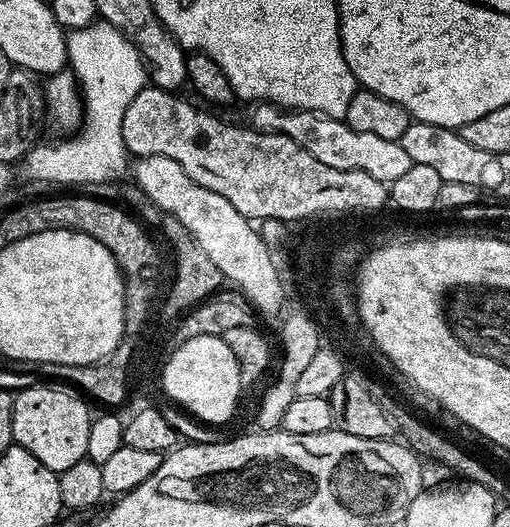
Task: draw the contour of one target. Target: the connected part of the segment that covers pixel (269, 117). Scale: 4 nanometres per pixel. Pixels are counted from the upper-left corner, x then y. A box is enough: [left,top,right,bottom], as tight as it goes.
[249,103,409,185]

